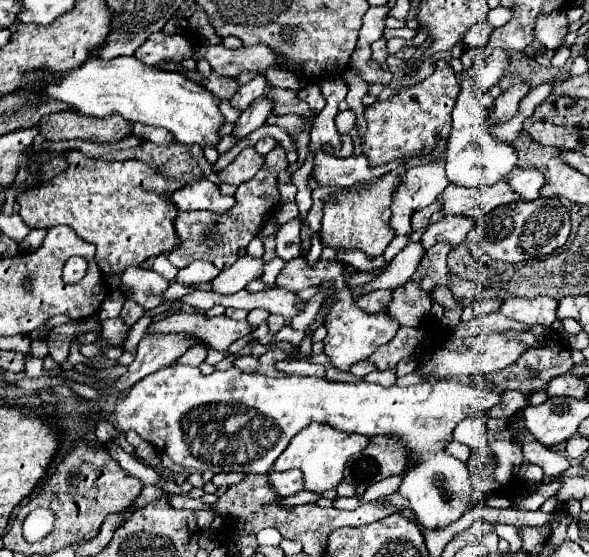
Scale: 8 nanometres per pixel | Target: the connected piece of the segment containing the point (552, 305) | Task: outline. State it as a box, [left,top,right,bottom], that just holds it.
[498,296,556,326]

